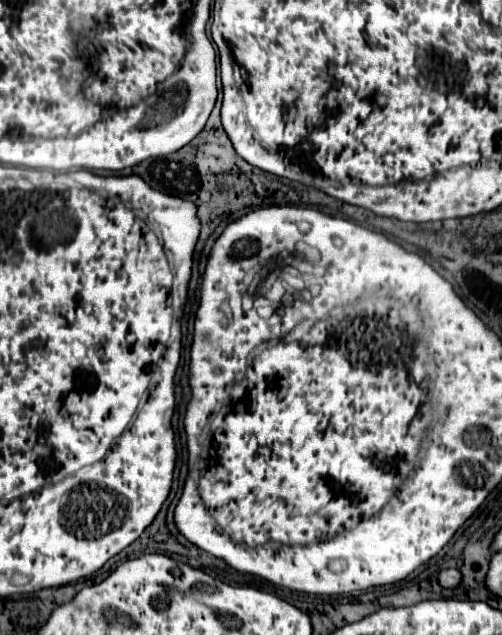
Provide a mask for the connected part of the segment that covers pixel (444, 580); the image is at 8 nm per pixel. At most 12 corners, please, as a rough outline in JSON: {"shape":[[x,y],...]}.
{"shape":[[457,568],[441,570],[439,584],[455,588],[461,582],[461,572]]}

